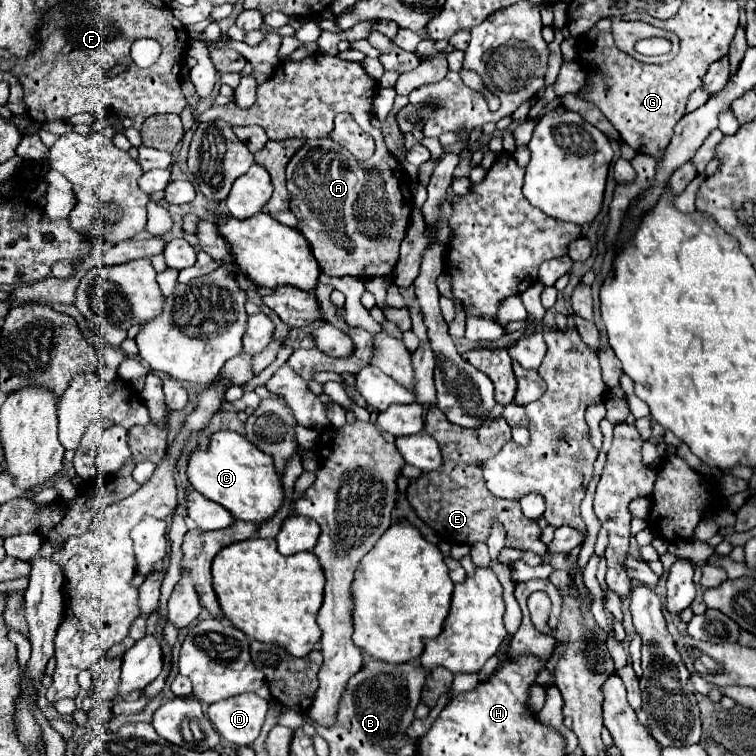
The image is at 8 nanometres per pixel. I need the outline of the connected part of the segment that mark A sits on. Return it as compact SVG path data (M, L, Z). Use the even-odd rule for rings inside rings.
M315 52L301 62L283 60L273 76L257 86L257 102L251 108L239 108L233 102L225 106L211 106L207 112L199 114L199 122L225 120L231 126L261 126L271 141L299 138L303 146L293 154L287 164L287 190L291 194L289 210L297 218L297 230L311 244L311 252L319 262L319 268L327 276L357 276L357 278L373 278L373 276L393 276L393 268L399 256L399 244L409 228L409 218L413 210L413 194L409 188L409 178L405 176L399 160L387 150L381 130L373 128L371 118L375 116L373 100L375 100L377 82L367 76L359 62L347 62L339 56L329 56ZM339 112L349 112L355 116L357 124L375 138L377 152L367 164L359 164L349 150L337 148L331 140L333 118Z

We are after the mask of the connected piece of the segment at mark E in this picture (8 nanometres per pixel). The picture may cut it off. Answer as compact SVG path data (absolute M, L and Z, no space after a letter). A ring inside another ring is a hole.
M435 406L425 416L425 430L439 442L443 454L443 466L433 472L425 472L421 478L411 480L407 488L407 498L417 512L417 516L431 526L437 536L455 542L473 546L473 542L485 542L491 530L491 522L499 520L505 530L505 546L515 546L521 550L531 550L539 556L549 554L549 548L541 542L541 528L535 520L523 516L519 500L503 500L493 496L485 488L485 480L481 474L481 464L487 458L493 458L507 440L511 440L511 428L507 422L499 417L497 422L487 424L483 422L479 428L461 428L451 424ZM435 504L435 506L429 506Z

